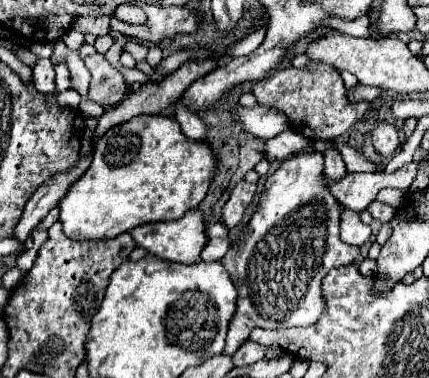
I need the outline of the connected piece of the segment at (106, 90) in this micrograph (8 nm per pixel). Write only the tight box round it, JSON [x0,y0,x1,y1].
[79,43,127,107]

